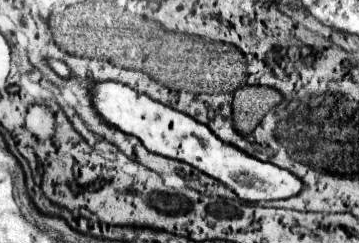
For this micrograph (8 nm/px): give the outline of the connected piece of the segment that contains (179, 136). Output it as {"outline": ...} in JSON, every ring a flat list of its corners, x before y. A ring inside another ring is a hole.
{"outline":[[114,81,96,83,92,87,92,93,94,93,94,107,108,125,138,137,144,143,144,147,152,153,184,161,196,167,198,171,222,181,242,201,256,203,256,201,270,201,270,199,288,199,302,193,304,189,304,183,300,181,300,177,296,177,288,169,272,165,270,161,260,161,236,149,234,145,220,141,206,125,198,123,186,113,180,113,168,105,148,99,144,93,136,93,128,85,120,85]]}

